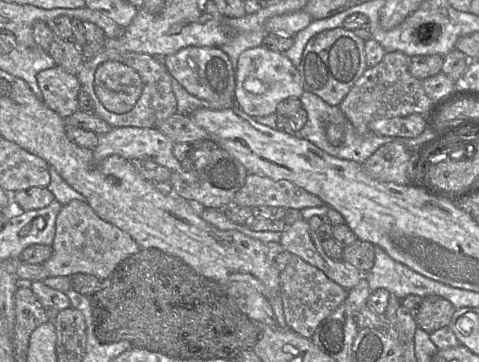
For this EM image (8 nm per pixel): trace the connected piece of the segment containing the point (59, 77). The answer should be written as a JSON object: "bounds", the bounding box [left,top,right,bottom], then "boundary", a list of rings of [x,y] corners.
{"bounds":[37,66,81,118],"boundary":[[[59,66],[40,71],[37,82],[42,91],[43,102],[51,110],[66,118],[77,111],[81,84],[77,75]]]}

